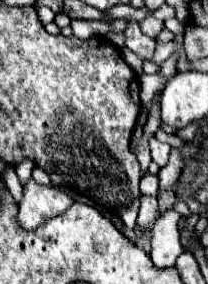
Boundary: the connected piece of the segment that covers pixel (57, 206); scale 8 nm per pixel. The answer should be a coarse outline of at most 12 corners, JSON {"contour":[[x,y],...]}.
{"contour":[[24,185],[18,223],[34,231],[64,213],[74,199],[64,191]]}

